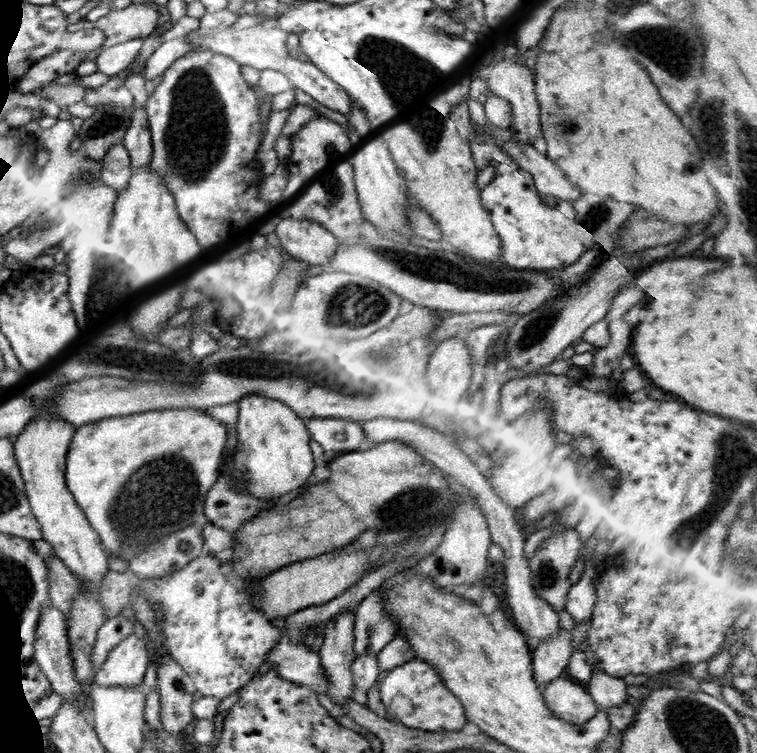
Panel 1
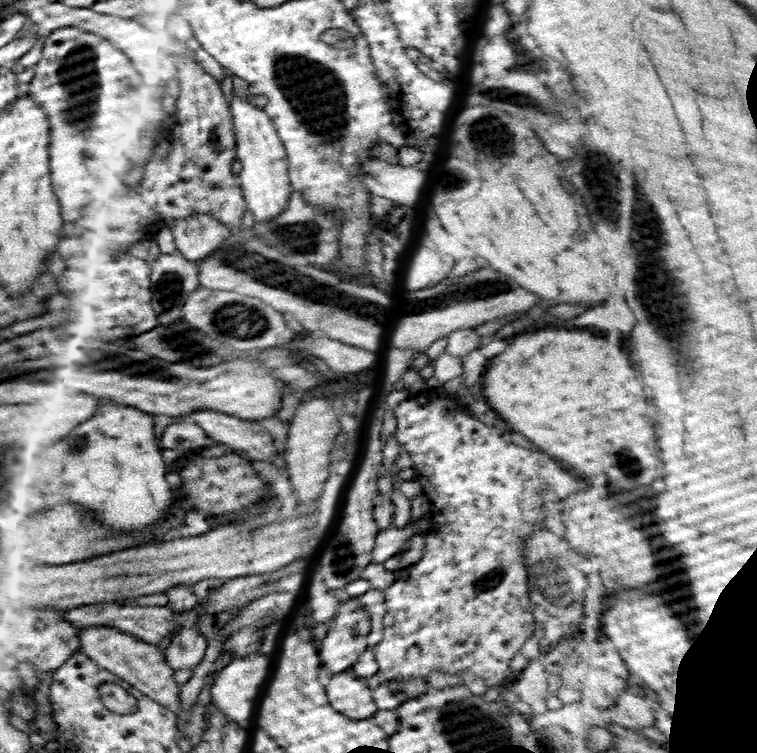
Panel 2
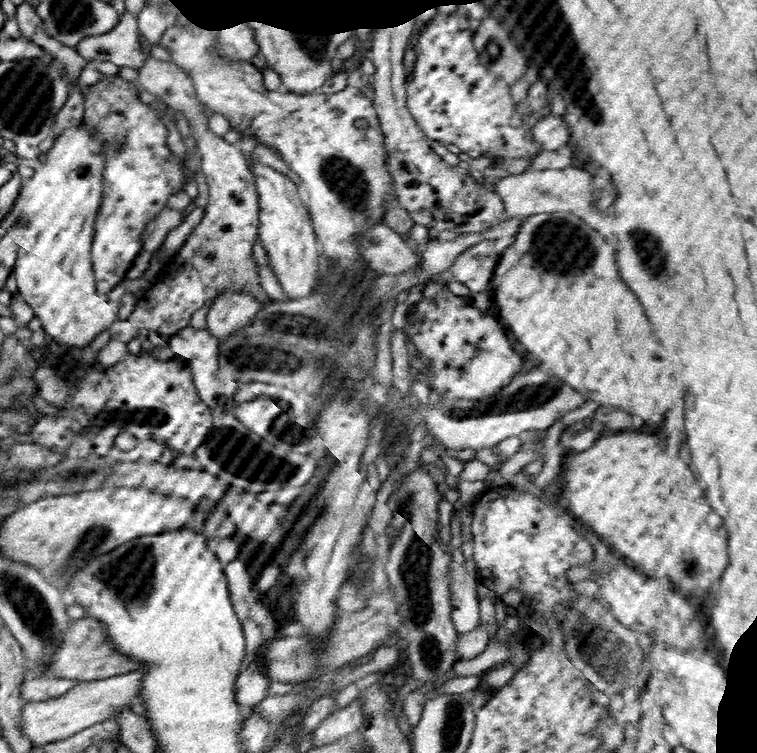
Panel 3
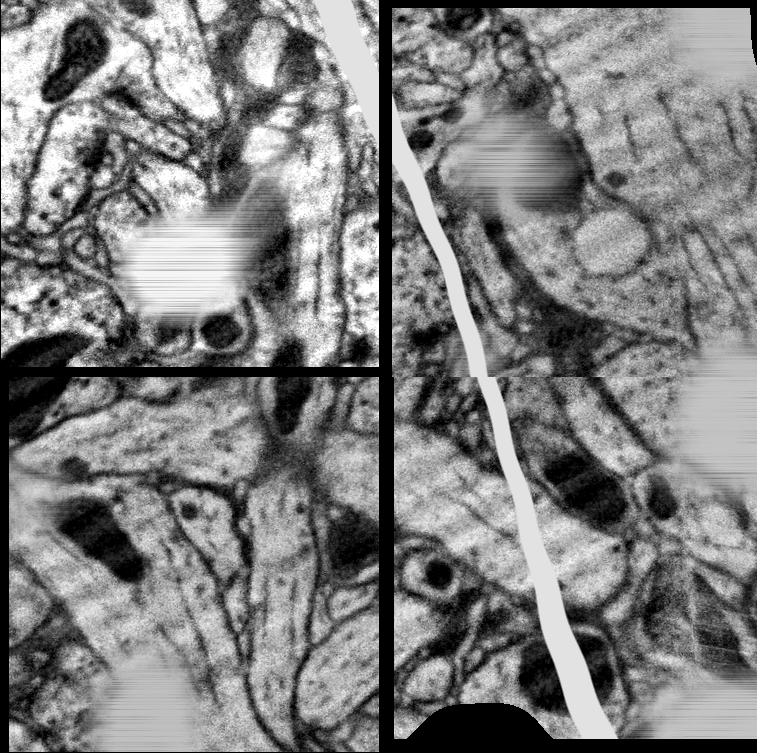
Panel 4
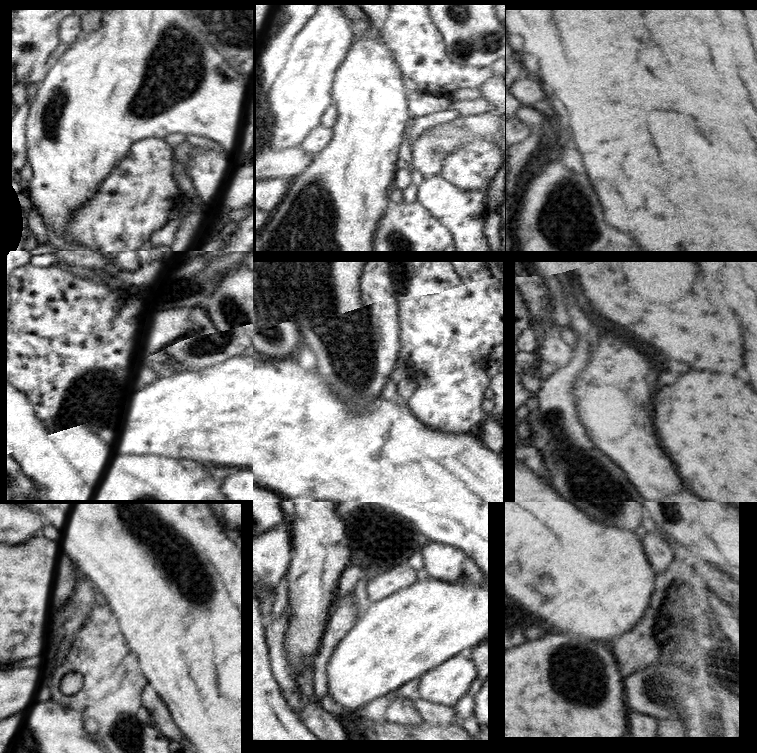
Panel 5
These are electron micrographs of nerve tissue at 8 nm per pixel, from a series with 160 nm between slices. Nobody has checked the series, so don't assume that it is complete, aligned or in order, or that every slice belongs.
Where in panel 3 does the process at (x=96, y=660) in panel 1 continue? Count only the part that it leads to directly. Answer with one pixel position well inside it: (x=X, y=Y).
(x=38, y=689)

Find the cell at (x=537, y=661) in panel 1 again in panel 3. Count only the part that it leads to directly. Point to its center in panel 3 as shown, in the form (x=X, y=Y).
(x=446, y=728)

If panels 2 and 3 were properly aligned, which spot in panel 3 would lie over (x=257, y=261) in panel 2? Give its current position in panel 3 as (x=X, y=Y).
(x=290, y=353)

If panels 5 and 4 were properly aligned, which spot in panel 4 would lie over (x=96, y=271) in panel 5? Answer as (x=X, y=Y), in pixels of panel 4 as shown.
(x=22, y=253)

